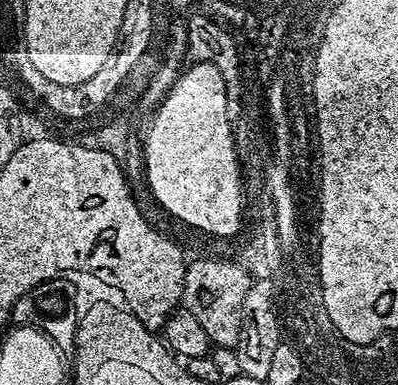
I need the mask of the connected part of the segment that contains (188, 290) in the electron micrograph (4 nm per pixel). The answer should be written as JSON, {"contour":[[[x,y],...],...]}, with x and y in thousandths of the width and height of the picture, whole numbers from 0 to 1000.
{"contour":[[[545,665],[533,683],[503,683],[482,696],[480,712],[462,712],[457,795],[508,842],[508,855],[535,901],[565,899],[590,909],[608,873],[618,758],[631,748],[638,725],[601,678],[570,675],[570,668]]]}

